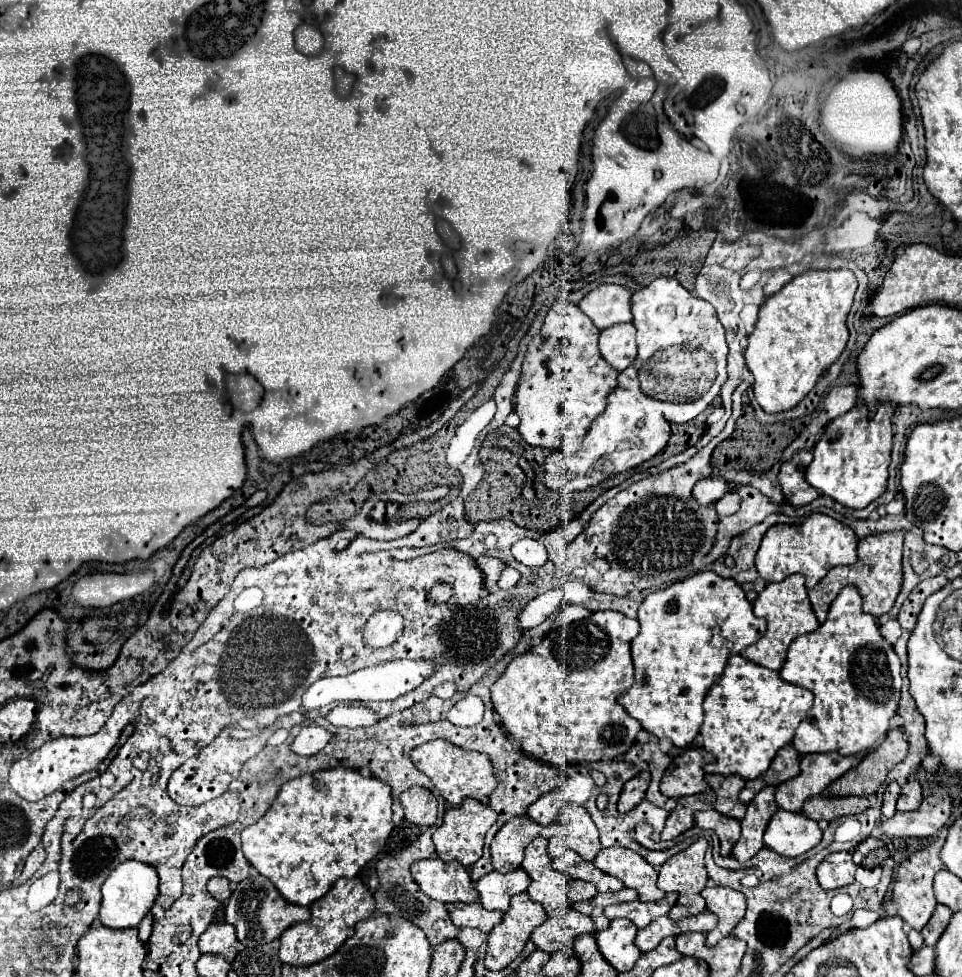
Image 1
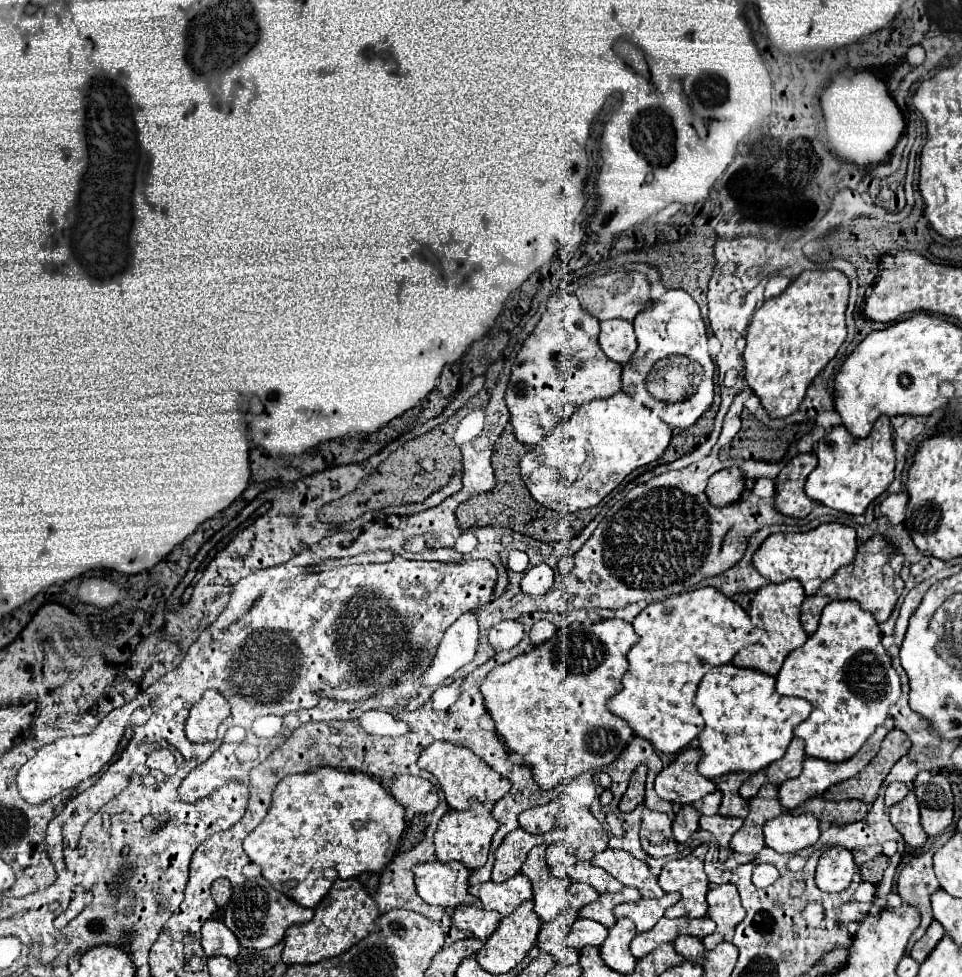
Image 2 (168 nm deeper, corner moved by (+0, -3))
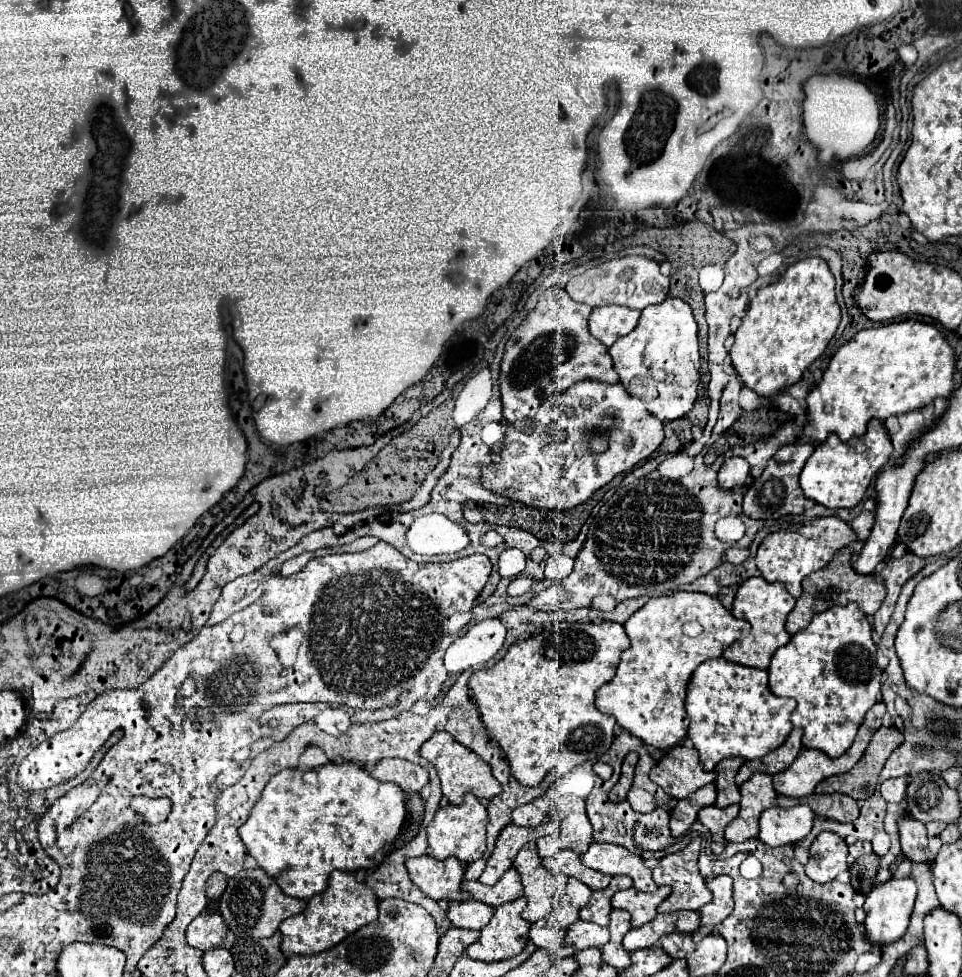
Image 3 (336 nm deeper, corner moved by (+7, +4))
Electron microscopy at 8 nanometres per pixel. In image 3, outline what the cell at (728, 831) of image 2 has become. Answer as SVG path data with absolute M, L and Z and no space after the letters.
M711 805L711 807L703 807L701 811L699 811L699 821L711 831L711 835L713 835L713 845L711 845L711 849L713 849L713 853L715 855L719 855L723 849L725 849L725 837L723 837L723 833L725 833L725 827L737 817L737 813L739 813L739 805L729 805L729 807L725 807L725 809L719 809L719 807L715 807L715 805Z

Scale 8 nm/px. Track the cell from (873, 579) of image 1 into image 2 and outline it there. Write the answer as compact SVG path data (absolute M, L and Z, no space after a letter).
M876 534L870 540L866 540L864 544L860 544L860 550L856 554L854 564L842 566L842 570L838 570L838 574L834 574L834 578L830 578L826 582L828 588L824 584L818 594L808 596L804 600L802 618L800 618L804 630L808 634L816 632L818 622L820 622L820 614L822 614L822 608L826 606L826 602L830 602L830 600L848 600L848 598L860 602L860 608L872 612L878 622L886 622L888 616L892 614L894 606L896 606L896 600L902 594L902 588L904 588L904 580L900 578L902 564L904 564L902 552L898 552L894 548L894 544L886 542L886 538L882 534Z

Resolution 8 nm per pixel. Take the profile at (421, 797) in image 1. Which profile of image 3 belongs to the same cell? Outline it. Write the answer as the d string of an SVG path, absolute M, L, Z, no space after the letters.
M395 757L381 759L373 767L371 775L379 781L397 783L405 793L417 793L429 783L429 773L421 765L411 763L407 759L395 759Z

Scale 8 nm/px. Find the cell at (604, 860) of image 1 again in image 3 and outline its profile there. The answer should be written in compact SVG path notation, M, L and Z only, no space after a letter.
M591 843L581 855L583 865L607 873L607 875L627 875L633 879L637 891L655 891L657 885L651 879L651 869L645 867L643 859L613 843Z

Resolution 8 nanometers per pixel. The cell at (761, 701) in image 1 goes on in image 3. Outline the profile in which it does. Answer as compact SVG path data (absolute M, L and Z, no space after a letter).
M723 657L699 665L687 685L685 711L691 719L689 739L705 771L713 771L727 757L761 759L781 747L793 729L789 721L793 709L793 699L783 699L769 691L765 669L737 665Z

